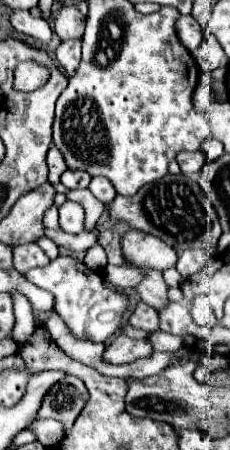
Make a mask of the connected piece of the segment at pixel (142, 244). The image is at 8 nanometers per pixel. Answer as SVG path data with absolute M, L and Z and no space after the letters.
M129 229L121 237L121 251L127 265L135 267L165 271L169 267L175 267L177 263L177 253L173 251L173 247L137 229Z

